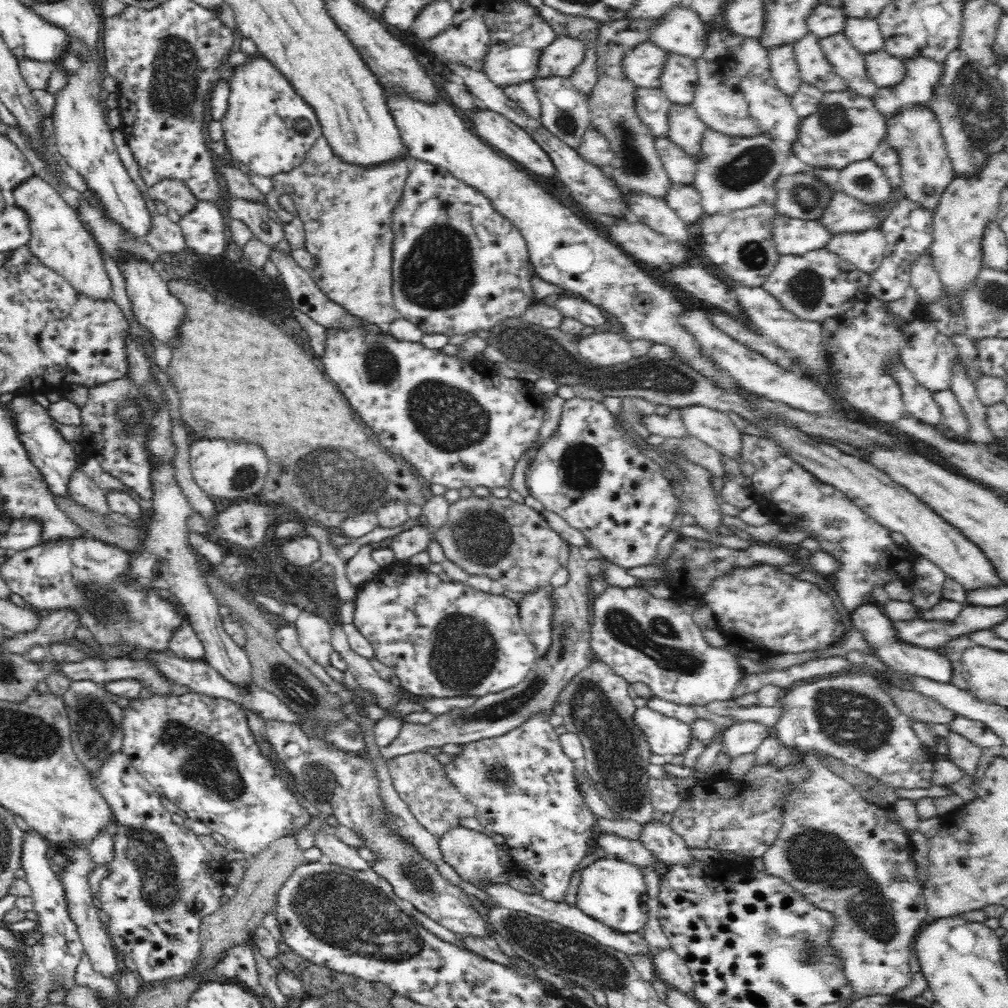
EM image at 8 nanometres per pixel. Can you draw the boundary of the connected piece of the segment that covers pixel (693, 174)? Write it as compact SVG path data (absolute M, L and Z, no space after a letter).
M655 138L657 153L674 185L693 185L698 175L698 164L669 138Z

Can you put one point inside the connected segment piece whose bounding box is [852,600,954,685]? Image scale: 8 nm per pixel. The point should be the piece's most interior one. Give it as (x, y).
(905, 659)

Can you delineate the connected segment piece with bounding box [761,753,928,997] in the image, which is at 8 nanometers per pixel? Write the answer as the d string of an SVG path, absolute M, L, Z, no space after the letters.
M793 753L789 766L786 766L786 770L782 771L786 773L803 773L805 777L790 778L790 782L784 783L780 787L780 794L775 800L775 808L779 812L779 827L777 828L774 840L772 840L761 856L762 864L764 864L763 873L766 876L779 878L782 882L786 882L808 904L831 914L834 926L831 928L827 945L830 947L833 955L839 960L844 980L846 980L847 985L851 986L854 992L857 992L860 996L882 994L893 997L896 992L900 992L900 990L911 982L912 970L910 969L909 944L911 939L915 938L915 933L920 928L920 924L928 916L928 905L923 895L924 887L920 885L916 878L916 862L912 857L910 839L907 838L904 831L900 828L898 817L892 808L882 809L874 803L866 802L852 784L834 774L832 770L824 766L824 762L820 758L817 758L812 753Z

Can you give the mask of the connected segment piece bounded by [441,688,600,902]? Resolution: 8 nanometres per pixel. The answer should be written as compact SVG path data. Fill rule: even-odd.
M566 688L558 694L552 701L552 706L548 708L548 710L539 710L532 711L530 714L526 716L522 720L522 724L520 726L516 726L513 730L510 730L508 733L504 733L501 735L494 735L493 737L488 738L488 744L486 744L486 738L481 738L472 742L462 743L459 745L459 749L455 751L454 754L450 755L450 760L448 760L448 764L443 764L441 766L441 775L444 781L450 785L450 787L454 787L456 791L462 796L462 799L466 801L472 808L473 817L479 822L479 825L484 828L484 832L493 836L498 834L498 836L502 836L504 838L504 845L506 846L504 849L508 851L508 854L511 854L510 860L514 862L514 864L518 864L523 868L522 875L526 876L528 880L534 886L534 892L543 896L548 900L553 900L556 902L562 901L562 895L564 894L564 889L568 886L568 883L571 881L571 876L574 872L574 866L578 864L584 856L586 856L586 852L592 848L592 840L594 838L598 838L600 834L596 834L594 832L594 826L596 826L596 822L598 822L598 818L596 814L592 812L590 805L586 803L586 791L582 790L582 780L578 778L576 774L576 763L564 752L562 743L560 742L558 733L555 732L555 727L550 721L550 716L555 713L556 708L560 707L563 703L564 697L566 695ZM494 758L502 758L502 762L506 764L506 776L512 776L514 778L514 782L516 782L516 794L512 794L512 788L504 788L502 784L492 784L492 782L488 782L488 779L494 777L492 774L492 770L496 770L494 766L496 764L489 764L489 762L494 762Z

